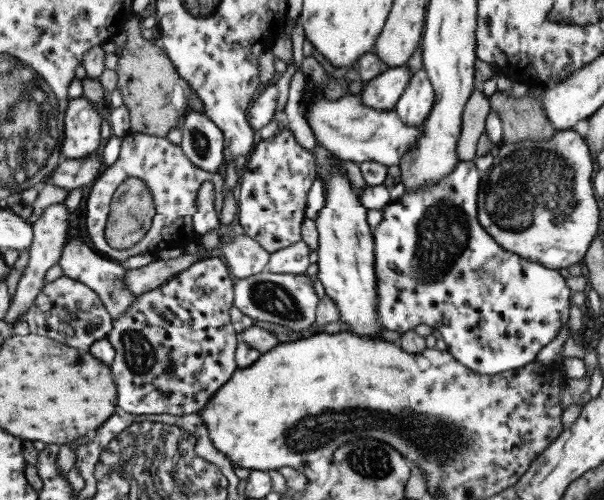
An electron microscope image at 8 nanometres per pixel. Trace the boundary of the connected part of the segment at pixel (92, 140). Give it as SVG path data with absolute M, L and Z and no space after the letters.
M85 97L71 99L64 115L62 159L79 159L100 151L105 140L101 137L104 119L93 102Z

